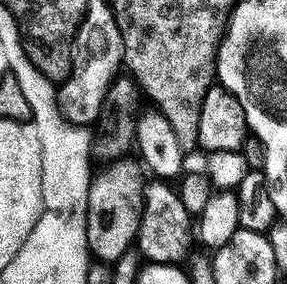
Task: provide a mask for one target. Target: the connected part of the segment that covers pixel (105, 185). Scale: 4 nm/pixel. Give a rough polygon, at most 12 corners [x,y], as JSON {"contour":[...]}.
{"contour":[[113,162],[88,186],[86,239],[97,262],[136,245],[146,173]]}

